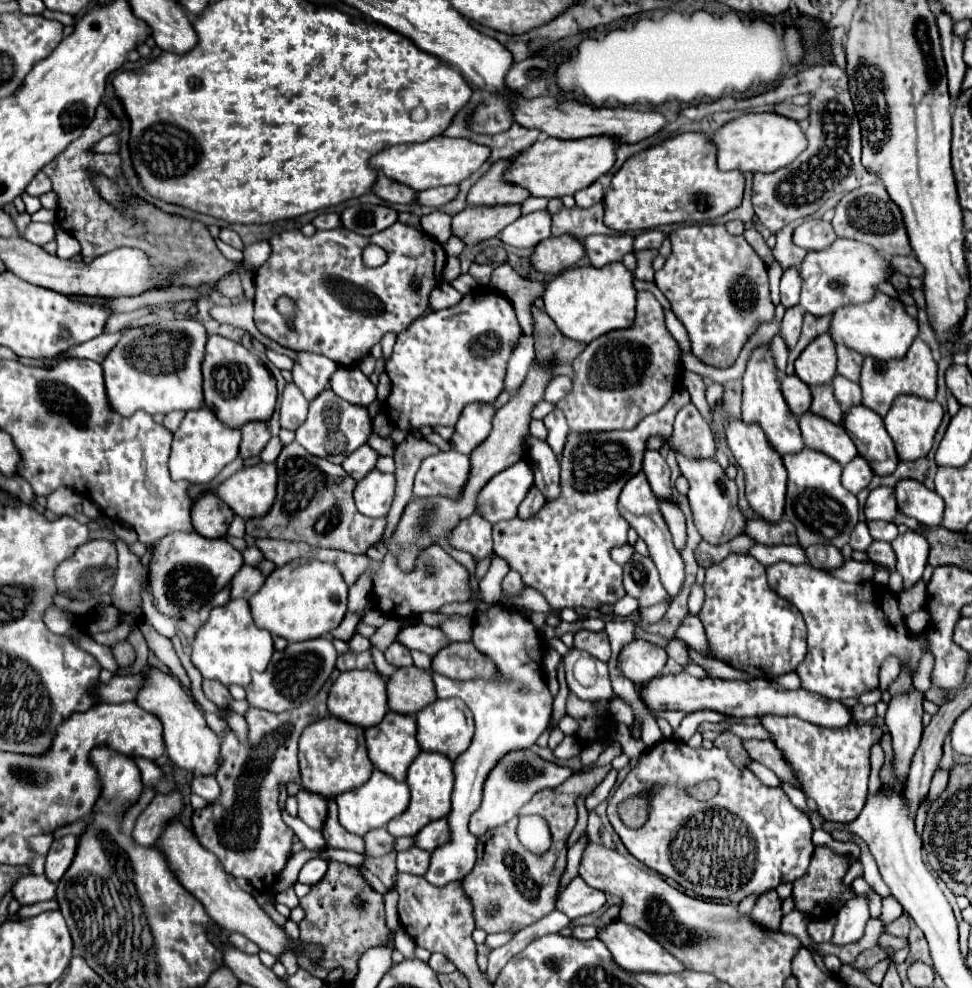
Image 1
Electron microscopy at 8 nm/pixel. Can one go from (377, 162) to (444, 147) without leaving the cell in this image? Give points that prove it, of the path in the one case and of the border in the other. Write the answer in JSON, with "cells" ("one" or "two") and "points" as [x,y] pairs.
{"cells":"one","points":[[403,165],[429,164]]}

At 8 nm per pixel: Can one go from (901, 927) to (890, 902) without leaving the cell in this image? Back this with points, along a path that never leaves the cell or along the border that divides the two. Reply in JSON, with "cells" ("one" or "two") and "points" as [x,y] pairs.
{"cells":"two","points":[[885,925],[890,925],[892,922],[894,922],[894,920],[897,920],[899,917],[904,915]]}

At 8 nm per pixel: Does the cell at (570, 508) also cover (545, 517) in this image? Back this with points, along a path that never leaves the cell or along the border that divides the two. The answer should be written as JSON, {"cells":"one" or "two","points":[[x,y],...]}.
{"cells":"one","points":[[561,506]]}

